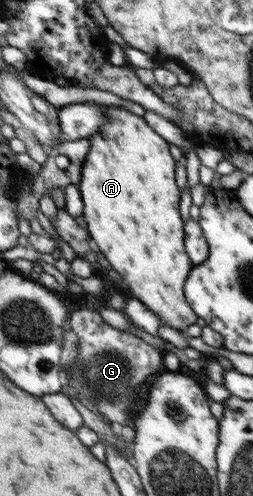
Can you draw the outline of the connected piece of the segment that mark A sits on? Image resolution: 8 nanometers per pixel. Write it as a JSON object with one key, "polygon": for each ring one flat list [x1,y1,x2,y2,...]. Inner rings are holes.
{"polygon":[[105,105,107,119,99,132,91,135,91,149,83,161,81,180,77,186,84,204,85,222,90,238,97,244,114,271,123,277,124,291,139,299,153,311,161,324,185,332,195,324,198,315,187,302,186,281,193,272,193,262,185,254,183,220,179,212,179,188,175,184,175,160,169,154,169,144,143,120,117,105]]}

